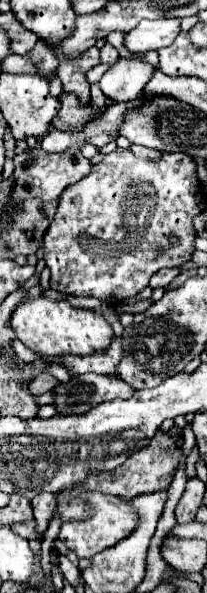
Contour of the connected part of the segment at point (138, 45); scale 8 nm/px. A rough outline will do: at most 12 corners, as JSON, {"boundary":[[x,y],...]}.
{"boundary":[[181,18],[143,20],[125,34],[129,52],[171,46]]}

